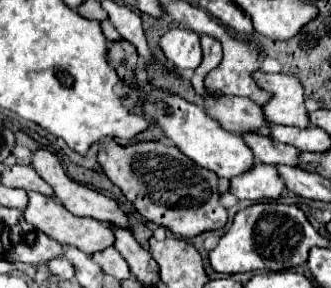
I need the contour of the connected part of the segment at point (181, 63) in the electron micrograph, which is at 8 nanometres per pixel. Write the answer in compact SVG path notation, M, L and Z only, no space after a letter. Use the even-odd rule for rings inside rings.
M171 28L165 32L159 40L159 48L179 70L195 70L203 60L199 36L187 28Z

